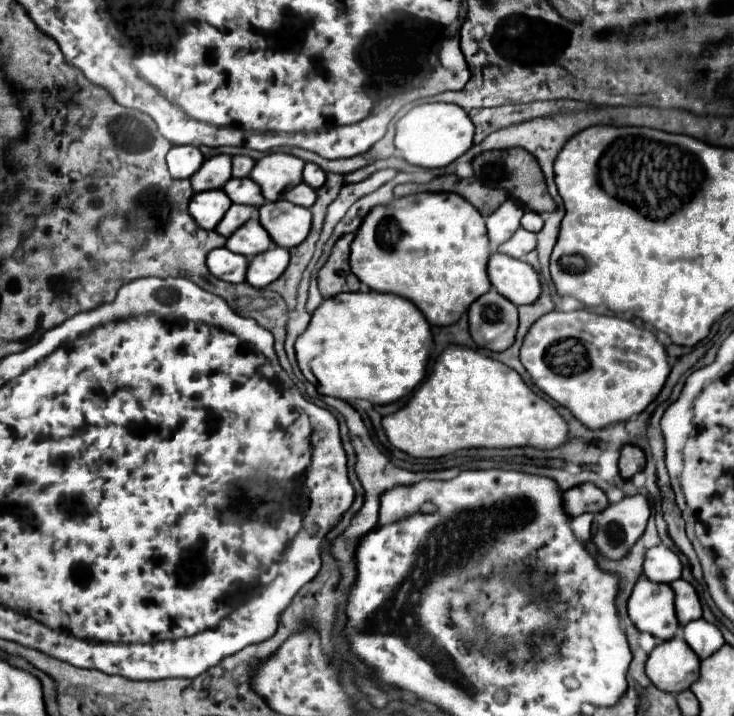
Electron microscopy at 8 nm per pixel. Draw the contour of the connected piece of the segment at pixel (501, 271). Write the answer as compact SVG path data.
M499 252L489 258L489 280L515 306L533 304L541 296L541 280L533 266Z

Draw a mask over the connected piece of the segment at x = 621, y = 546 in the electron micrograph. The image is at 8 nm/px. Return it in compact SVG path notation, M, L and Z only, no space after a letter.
M625 496L617 504L609 504L603 512L595 514L593 520L593 538L591 542L597 546L599 554L603 554L607 560L621 560L621 556L627 556L633 544L639 540L639 536L645 532L647 520L649 520L649 504L645 496Z

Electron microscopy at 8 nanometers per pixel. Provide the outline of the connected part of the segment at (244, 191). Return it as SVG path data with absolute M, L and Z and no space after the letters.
M231 178L225 188L227 196L235 204L249 204L249 206L261 206L265 202L261 188L251 178Z

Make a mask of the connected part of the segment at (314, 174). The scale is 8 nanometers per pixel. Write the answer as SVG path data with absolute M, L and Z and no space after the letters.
M305 164L303 180L305 180L305 184L309 184L311 188L317 190L317 188L321 188L325 184L325 172L317 164Z

